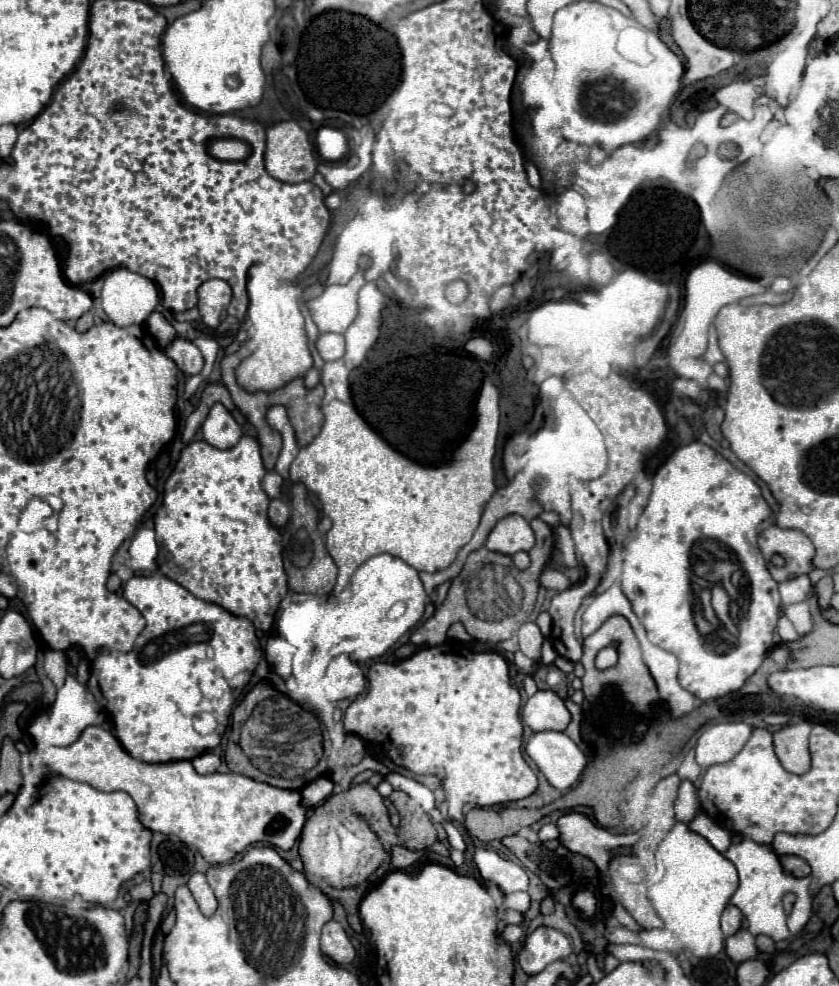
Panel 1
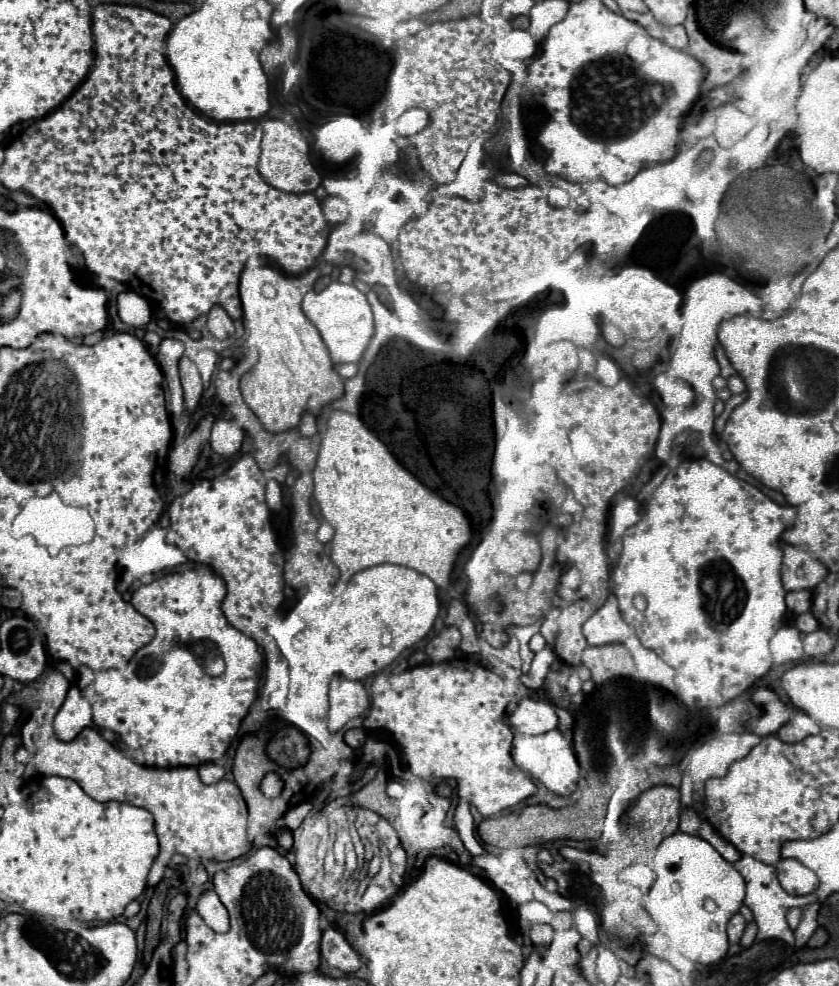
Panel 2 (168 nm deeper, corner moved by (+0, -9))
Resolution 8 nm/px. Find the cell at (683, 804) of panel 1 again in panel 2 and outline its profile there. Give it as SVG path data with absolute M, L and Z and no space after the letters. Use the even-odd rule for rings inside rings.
M683 809L681 811L681 819L679 819L679 829L683 833L697 833L701 827L701 817L693 811L693 809Z

